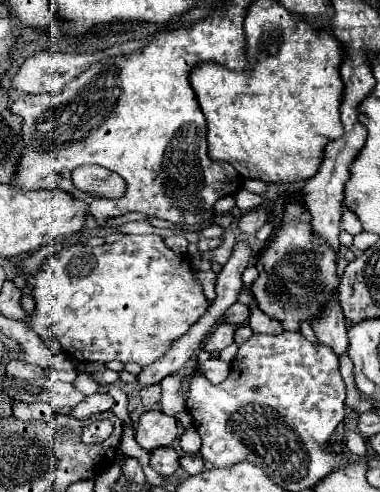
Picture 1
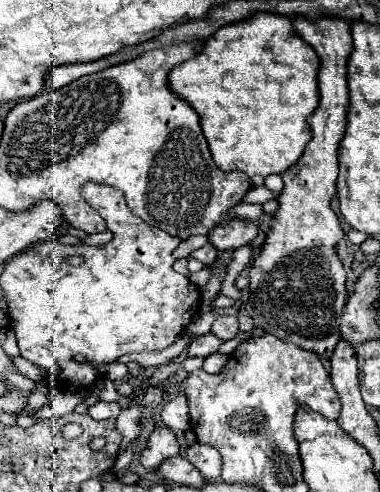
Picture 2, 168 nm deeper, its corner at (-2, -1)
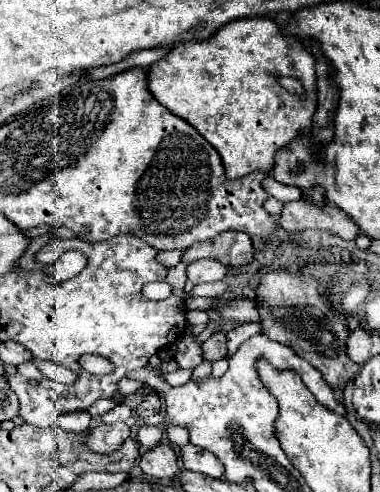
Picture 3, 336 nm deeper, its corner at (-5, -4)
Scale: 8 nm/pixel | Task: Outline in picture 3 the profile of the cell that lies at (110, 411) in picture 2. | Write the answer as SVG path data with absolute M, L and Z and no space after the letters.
M119 403L115 405L111 411L107 411L103 417L101 417L101 423L117 423L117 421L127 421L131 417L131 407L125 405L125 403Z

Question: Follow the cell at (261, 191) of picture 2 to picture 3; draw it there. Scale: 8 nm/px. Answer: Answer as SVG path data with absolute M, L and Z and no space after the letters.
M267 177L265 181L263 181L263 189L271 195L271 197L275 197L277 201L281 201L281 203L291 203L291 201L297 201L301 195L301 191L299 189L295 189L295 187L289 187L289 185L283 185L283 183L277 183L273 177Z

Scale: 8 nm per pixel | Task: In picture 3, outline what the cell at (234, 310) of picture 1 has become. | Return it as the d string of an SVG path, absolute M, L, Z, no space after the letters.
M217 331L211 339L207 339L203 343L203 357L209 361L225 359L227 357L227 335Z

